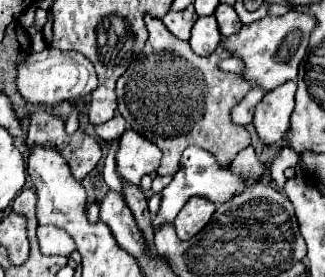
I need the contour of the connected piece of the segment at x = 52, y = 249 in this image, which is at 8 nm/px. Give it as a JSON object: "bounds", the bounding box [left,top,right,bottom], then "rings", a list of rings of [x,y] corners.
{"bounds":[37,227,75,255],"rings":[[[39,227],[37,229],[39,247],[43,255],[71,255],[75,251],[75,245],[63,229],[57,227]]]}

